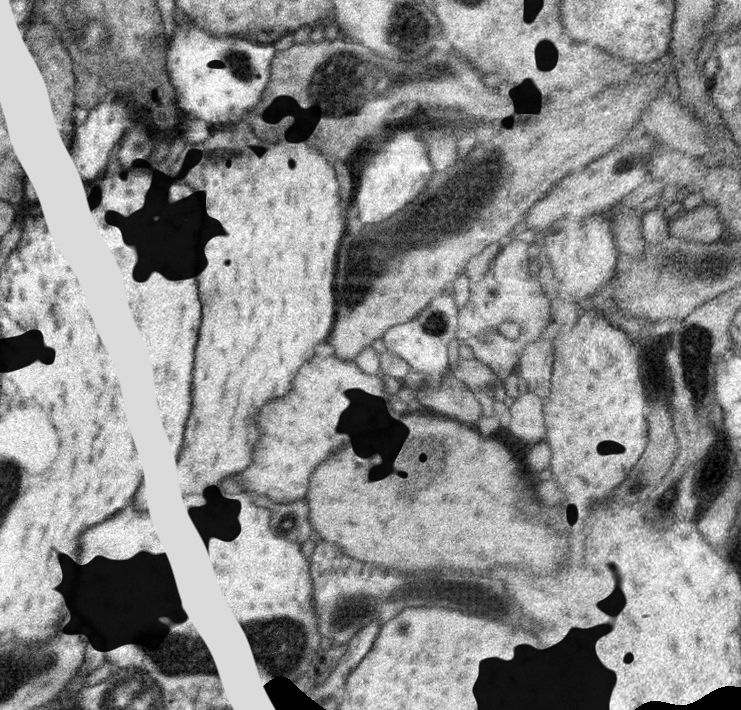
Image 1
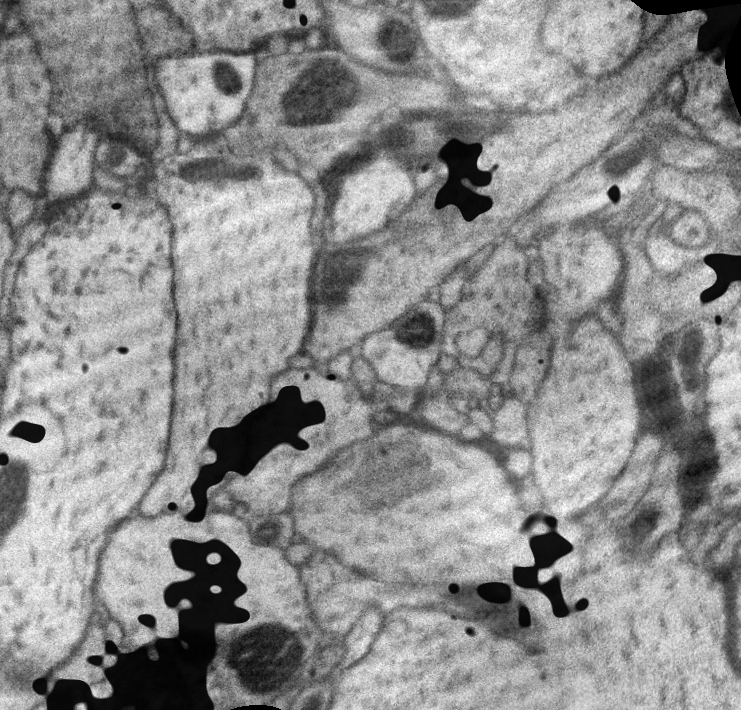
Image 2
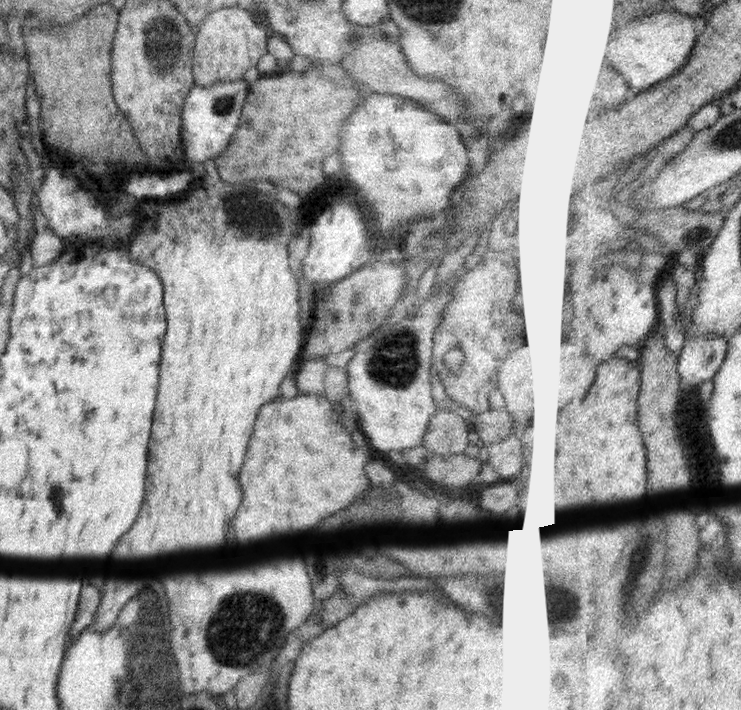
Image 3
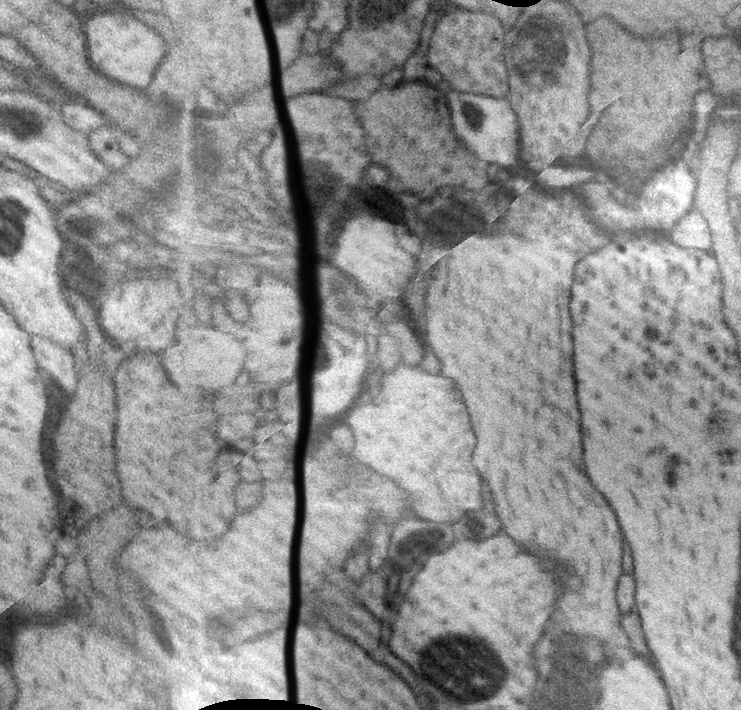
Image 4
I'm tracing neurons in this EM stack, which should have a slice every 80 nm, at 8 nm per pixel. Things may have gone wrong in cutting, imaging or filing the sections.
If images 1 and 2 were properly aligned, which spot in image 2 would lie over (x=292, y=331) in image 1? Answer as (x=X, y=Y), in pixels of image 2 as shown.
(x=263, y=343)

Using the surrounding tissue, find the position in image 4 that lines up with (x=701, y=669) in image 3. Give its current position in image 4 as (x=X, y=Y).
(x=90, y=693)

